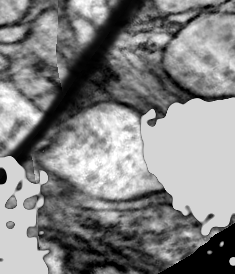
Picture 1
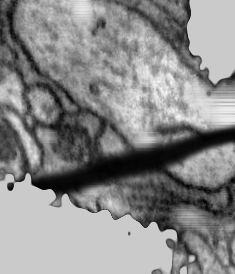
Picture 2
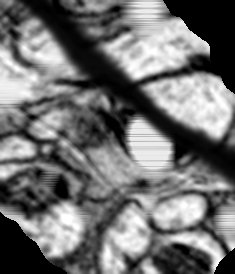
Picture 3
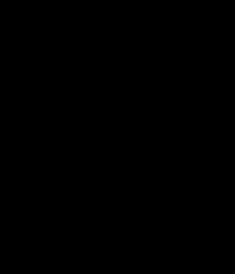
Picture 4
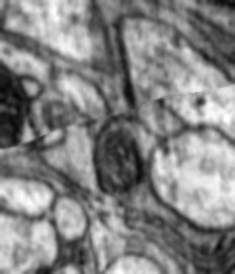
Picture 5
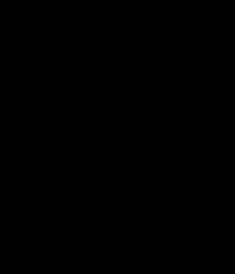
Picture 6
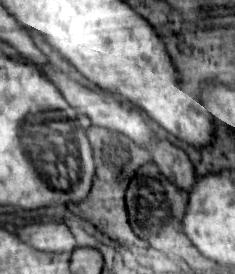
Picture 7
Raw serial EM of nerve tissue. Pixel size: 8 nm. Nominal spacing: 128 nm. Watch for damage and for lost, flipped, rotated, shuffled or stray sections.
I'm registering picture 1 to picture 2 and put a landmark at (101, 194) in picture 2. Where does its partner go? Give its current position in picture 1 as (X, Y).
(123, 50)

